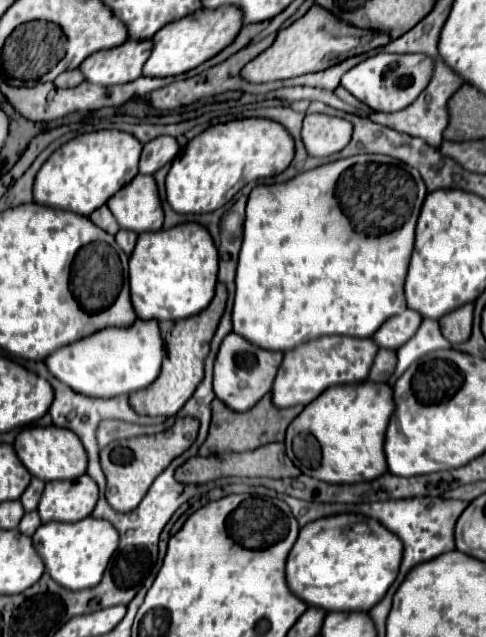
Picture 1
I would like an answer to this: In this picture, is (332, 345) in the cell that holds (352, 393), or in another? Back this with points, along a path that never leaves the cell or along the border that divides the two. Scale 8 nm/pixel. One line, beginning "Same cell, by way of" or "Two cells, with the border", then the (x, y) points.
Two cells, with the border (304, 407), (309, 402), (314, 402), (315, 398), (319, 397), (319, 394), (322, 394), (331, 386), (347, 385), (355, 382), (361, 383), (368, 379)

